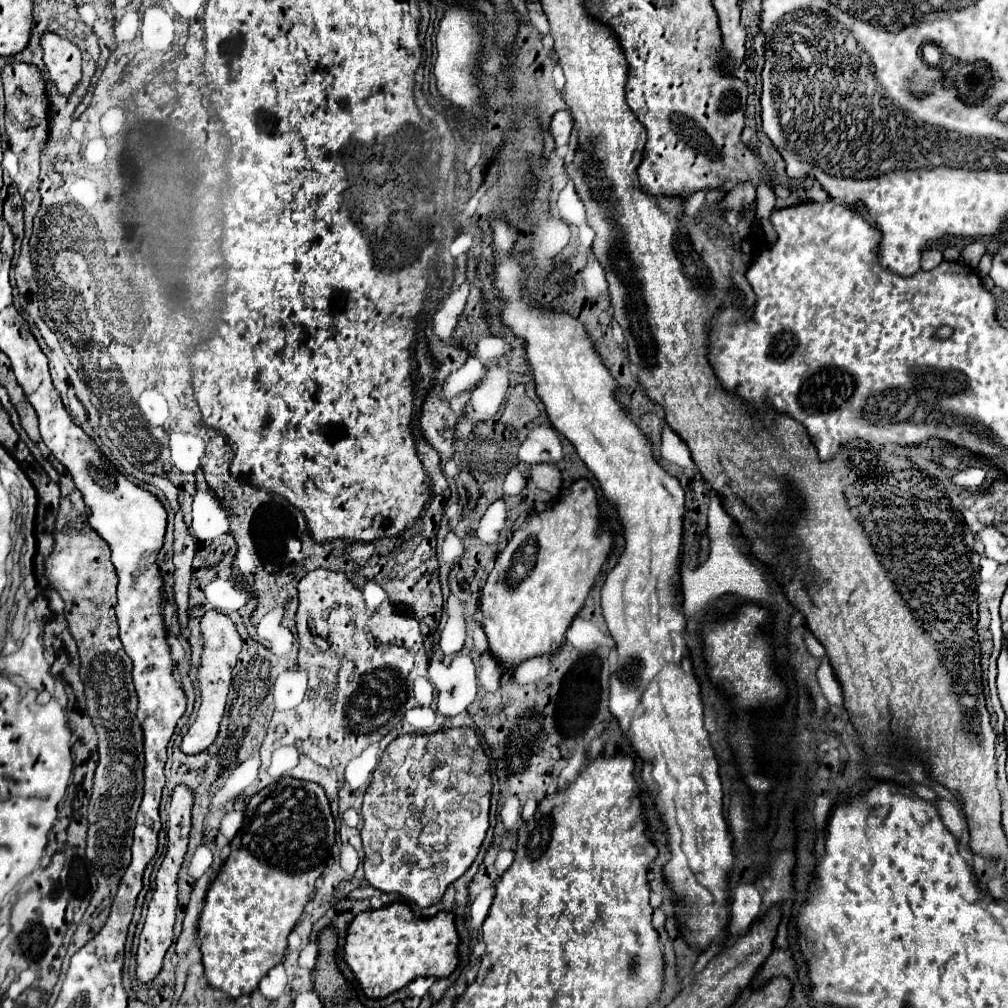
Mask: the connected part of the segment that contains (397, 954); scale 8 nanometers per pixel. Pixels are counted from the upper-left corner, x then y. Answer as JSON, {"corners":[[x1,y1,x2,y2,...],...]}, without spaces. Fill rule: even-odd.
{"corners":[[394,901,382,909,364,911,350,923,344,945,344,959,358,977,364,993,368,997,380,999,406,987,416,977,448,977,460,963,458,945,460,945,460,937,454,925,454,913,440,911,430,919,416,919,406,903]]}

